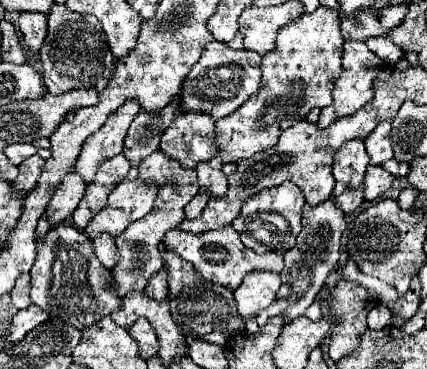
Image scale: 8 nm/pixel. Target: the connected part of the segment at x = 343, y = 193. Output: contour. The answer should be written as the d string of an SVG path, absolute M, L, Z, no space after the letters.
M340 182L334 186L332 196L334 196L334 204L336 204L344 214L354 212L354 210L362 204L362 200L364 200L362 186L356 188L356 190L350 190L348 186L344 186L344 184L340 184Z

